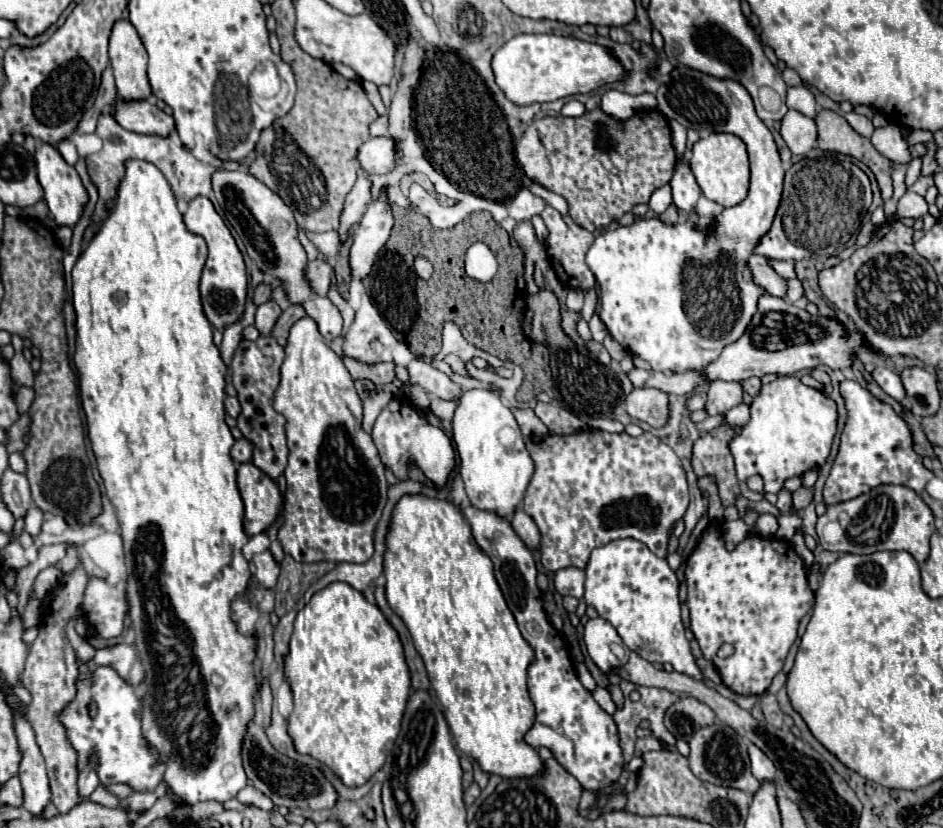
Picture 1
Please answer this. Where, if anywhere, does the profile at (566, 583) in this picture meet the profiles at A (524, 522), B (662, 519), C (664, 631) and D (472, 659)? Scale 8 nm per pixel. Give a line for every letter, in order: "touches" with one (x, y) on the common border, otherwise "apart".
A: apart
B: touches (569, 566)
C: touches (583, 583)
D: apart

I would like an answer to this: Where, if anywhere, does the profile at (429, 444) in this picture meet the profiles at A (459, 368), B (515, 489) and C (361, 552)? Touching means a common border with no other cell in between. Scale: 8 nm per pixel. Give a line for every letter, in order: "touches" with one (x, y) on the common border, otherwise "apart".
A: apart
B: touches (455, 453)
C: touches (378, 451)

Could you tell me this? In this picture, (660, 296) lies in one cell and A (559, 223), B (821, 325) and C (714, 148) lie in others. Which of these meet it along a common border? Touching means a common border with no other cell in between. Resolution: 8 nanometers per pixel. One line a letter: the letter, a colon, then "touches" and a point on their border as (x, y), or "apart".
A: touches (588, 265)
B: touches (739, 337)
C: touches (747, 158)

